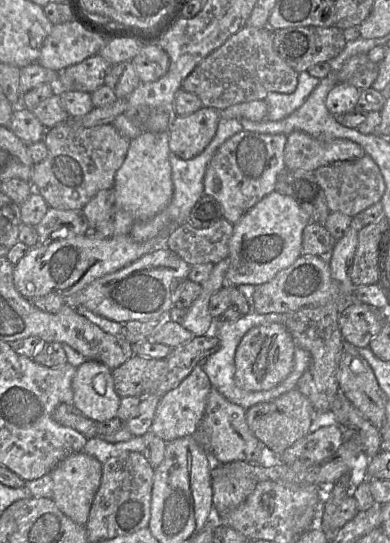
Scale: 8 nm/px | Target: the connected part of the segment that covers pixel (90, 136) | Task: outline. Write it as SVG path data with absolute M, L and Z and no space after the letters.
M68 119L46 131L43 142L47 156L34 165L30 183L50 208L81 210L99 191L112 189L130 141L112 123L85 128Z

